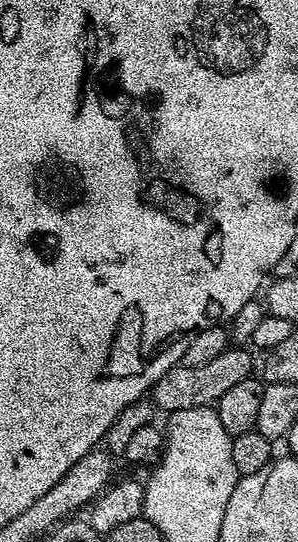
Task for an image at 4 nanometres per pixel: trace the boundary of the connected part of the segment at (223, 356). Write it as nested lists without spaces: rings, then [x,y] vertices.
[[[234,346],[225,349],[215,359],[203,363],[202,367],[187,367],[180,363],[169,368],[162,379],[156,381],[151,390],[151,400],[156,410],[163,413],[178,413],[181,410],[190,410],[191,407],[212,406],[224,392],[235,384],[241,383],[243,379],[252,376],[255,369],[252,355],[245,347]]]

